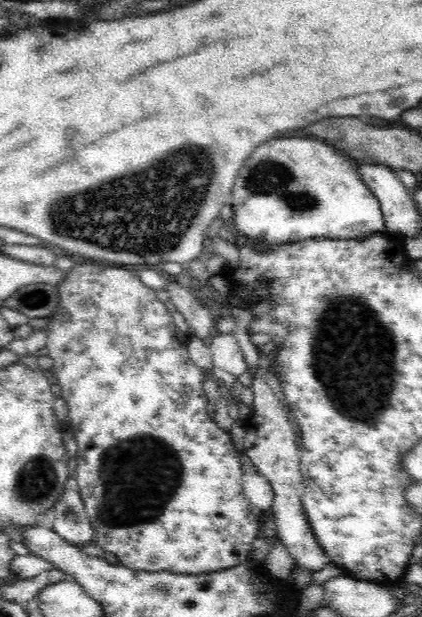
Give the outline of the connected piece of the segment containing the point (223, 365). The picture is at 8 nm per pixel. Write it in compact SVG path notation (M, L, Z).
M232 333L211 335L211 343L208 347L215 367L228 371L235 377L239 377L247 371L248 363L243 350L237 344Z

